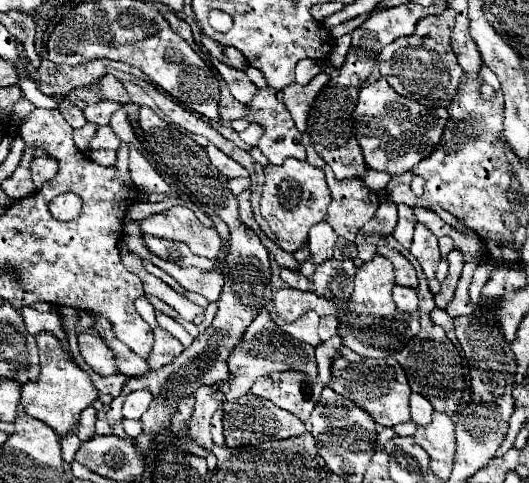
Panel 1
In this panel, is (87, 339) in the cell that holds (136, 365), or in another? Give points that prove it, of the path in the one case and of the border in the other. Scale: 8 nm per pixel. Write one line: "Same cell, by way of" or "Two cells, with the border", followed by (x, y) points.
Two cells, with the border (94, 326), (106, 341), (106, 344), (109, 344), (115, 352), (118, 373)

